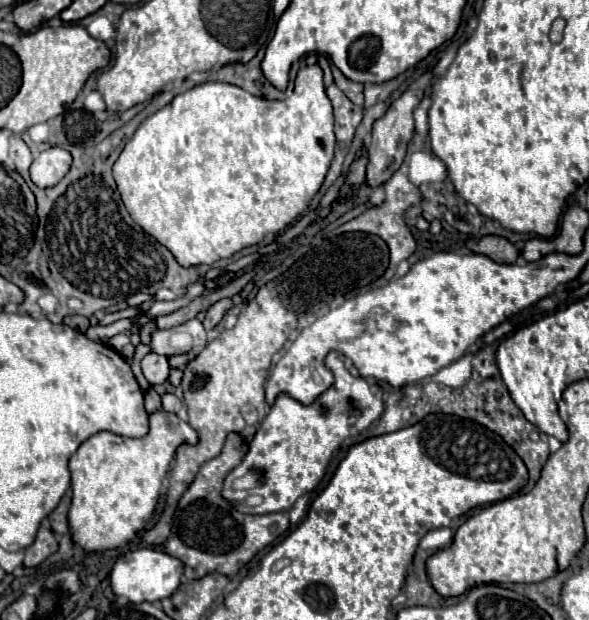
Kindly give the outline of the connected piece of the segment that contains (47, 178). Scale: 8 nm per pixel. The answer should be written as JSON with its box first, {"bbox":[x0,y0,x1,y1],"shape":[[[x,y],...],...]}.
{"bbox":[30,148,72,188],"shape":[[[50,148],[38,154],[38,158],[30,166],[30,178],[38,188],[56,186],[68,172],[72,164],[70,152],[62,148]]]}

